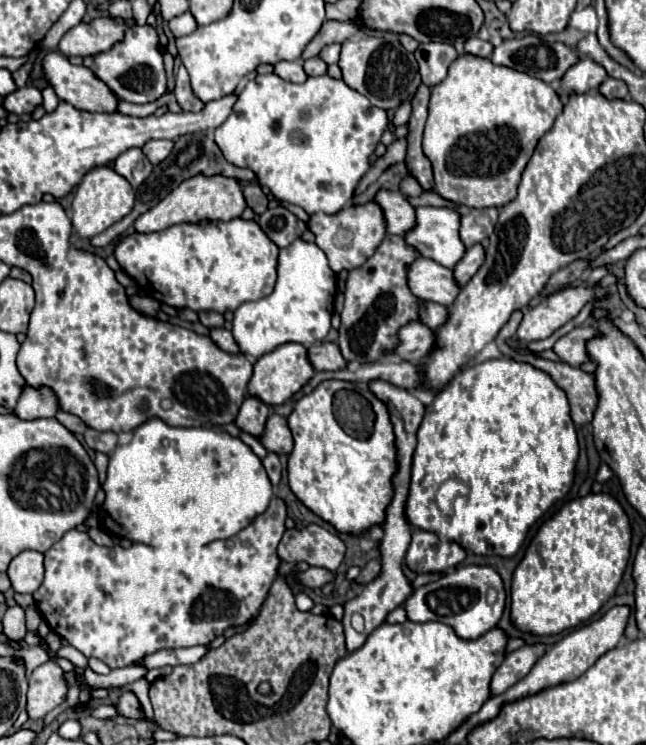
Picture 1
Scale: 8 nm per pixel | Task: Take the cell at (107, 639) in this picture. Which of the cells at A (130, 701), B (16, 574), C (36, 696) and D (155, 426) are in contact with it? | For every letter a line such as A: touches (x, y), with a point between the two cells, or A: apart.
A: apart
B: touches (43, 574)
C: apart
D: touches (230, 536)

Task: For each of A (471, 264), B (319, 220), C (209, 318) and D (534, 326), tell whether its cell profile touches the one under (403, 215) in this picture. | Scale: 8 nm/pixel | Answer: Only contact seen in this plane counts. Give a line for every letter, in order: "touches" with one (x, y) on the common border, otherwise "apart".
A: apart
B: touches (382, 214)
C: apart
D: apart

